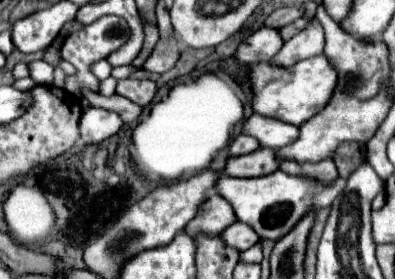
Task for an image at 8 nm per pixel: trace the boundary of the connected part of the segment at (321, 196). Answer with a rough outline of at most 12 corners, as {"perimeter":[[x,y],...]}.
{"perimeter":[[276,170],[216,180],[236,220],[278,240],[344,190]]}

